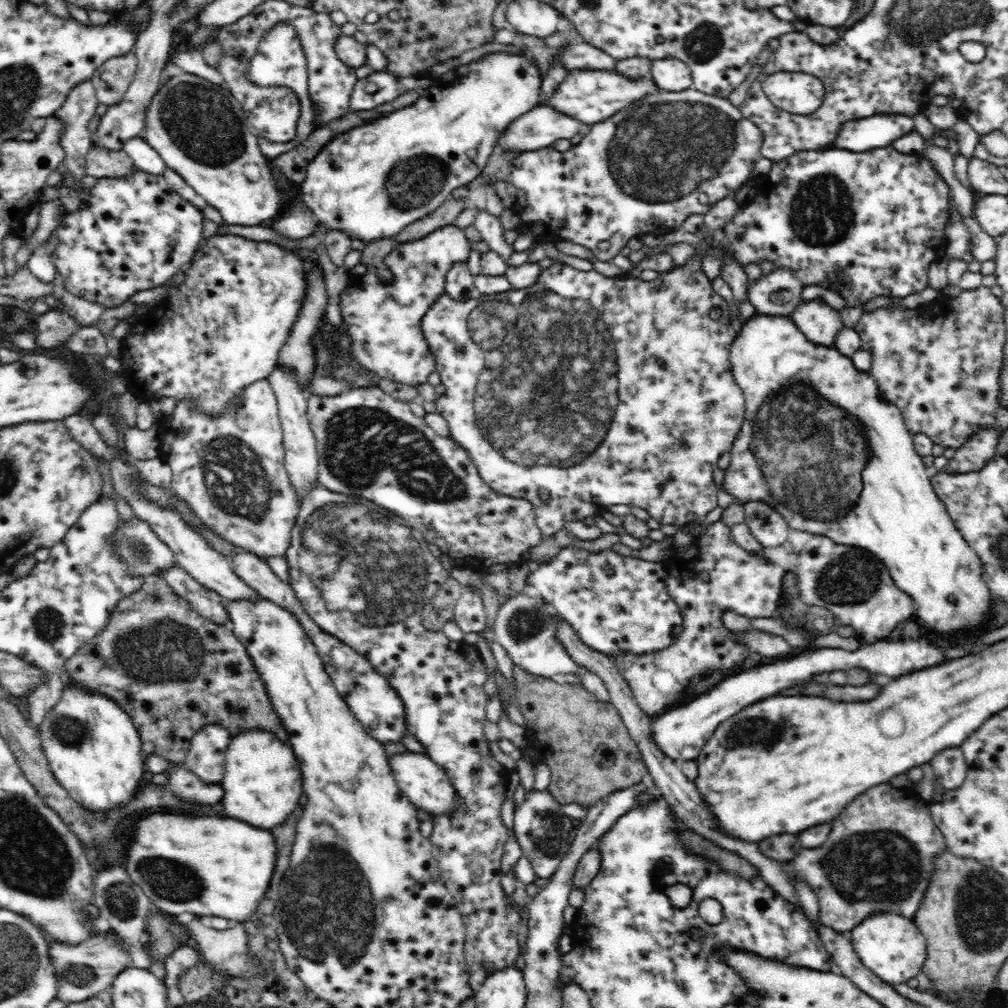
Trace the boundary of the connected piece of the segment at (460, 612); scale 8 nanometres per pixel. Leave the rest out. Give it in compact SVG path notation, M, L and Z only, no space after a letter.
M464 587L456 606L454 606L454 621L466 633L480 633L486 628L486 611L481 594Z

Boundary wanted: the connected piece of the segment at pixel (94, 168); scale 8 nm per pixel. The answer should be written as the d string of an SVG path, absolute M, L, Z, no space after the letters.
M93 145L87 152L85 160L86 175L94 176L98 179L123 177L132 169L136 169L135 164L123 149L115 151Z

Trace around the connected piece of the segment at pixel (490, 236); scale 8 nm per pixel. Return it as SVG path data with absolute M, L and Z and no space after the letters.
M477 209L473 225L484 242L488 244L489 250L497 252L504 261L507 261L512 256L514 253L513 245L506 242L504 238L505 230L498 217L486 212L486 209Z

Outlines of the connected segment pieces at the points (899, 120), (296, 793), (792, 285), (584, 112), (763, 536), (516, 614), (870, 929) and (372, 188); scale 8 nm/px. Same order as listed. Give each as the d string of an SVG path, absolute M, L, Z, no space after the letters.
M874 114L870 118L844 123L834 140L834 146L848 150L882 148L914 130L914 119L910 116Z
M248 729L232 736L225 753L224 800L226 816L244 820L258 828L276 828L299 806L303 791L300 766L288 742L280 741L272 731Z
M774 269L770 274L763 274L754 283L749 283L749 301L758 314L764 316L789 316L802 301L802 280L796 279L790 269Z
M572 69L567 71L565 79L547 100L547 105L554 108L560 114L567 114L584 124L596 124L614 116L631 102L640 100L658 90L657 84L652 78L640 76L640 78L624 78L612 69Z
M757 500L742 503L745 524L763 548L774 548L788 541L791 528L774 506Z
M516 593L508 597L498 609L493 624L494 638L502 645L512 664L526 672L548 678L554 674L573 673L579 678L579 666L556 637L554 618L558 618L557 610L544 601L542 595L528 596Z
M878 912L876 916L866 916L847 935L863 965L890 986L904 984L922 972L927 942L913 919L896 912Z
M489 53L477 62L458 67L456 70L450 70L442 78L433 80L427 89L421 90L422 95L418 97L414 104L387 113L370 123L367 122L365 125L347 130L334 137L328 144L324 144L324 148L321 148L320 152L308 162L304 182L300 183L302 200L315 214L318 222L322 222L330 230L338 230L344 234L349 234L349 236L354 236L354 238L365 242L366 245L368 242L374 242L374 240L396 236L408 224L430 215L443 202L451 198L452 191L456 191L460 187L464 187L468 182L472 182L484 170L490 154L494 152L494 144L496 144L499 136L504 134L504 129L519 116L540 105L540 84L542 79L537 64L533 64L532 60L526 58L526 55L522 53Z

